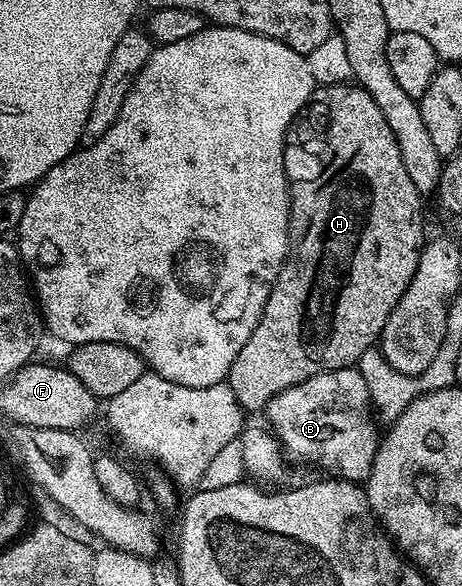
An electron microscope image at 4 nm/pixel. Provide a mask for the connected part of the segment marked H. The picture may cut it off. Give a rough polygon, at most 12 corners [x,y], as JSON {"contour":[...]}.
{"contour":[[342,82],[286,132],[290,238],[228,376],[246,413],[355,366],[424,196]]}

